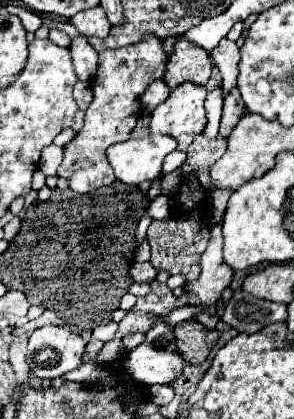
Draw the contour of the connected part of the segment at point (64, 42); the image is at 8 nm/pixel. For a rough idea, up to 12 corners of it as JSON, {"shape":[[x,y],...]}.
{"shape":[[49,29],[49,39],[59,47],[69,47],[71,39],[61,29]]}

